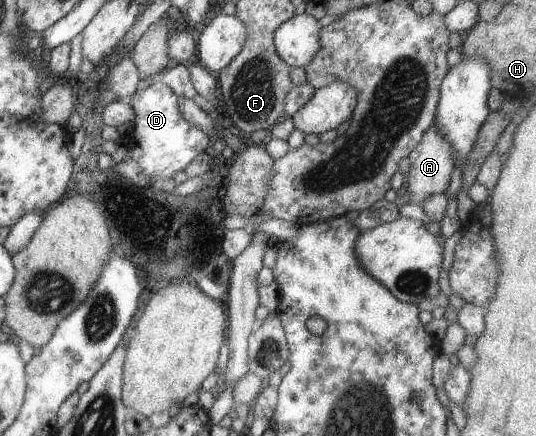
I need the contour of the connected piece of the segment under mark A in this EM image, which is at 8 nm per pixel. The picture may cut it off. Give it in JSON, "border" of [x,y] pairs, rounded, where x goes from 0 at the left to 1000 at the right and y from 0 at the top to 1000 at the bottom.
{"border":[[[806,287],[795,296],[795,305],[787,310],[784,328],[765,346],[761,360],[763,390],[754,401],[754,424],[759,438],[761,466],[772,466],[785,475],[787,461],[802,447],[826,447],[840,415],[843,397],[843,337],[840,328],[817,305],[817,296]]]}

